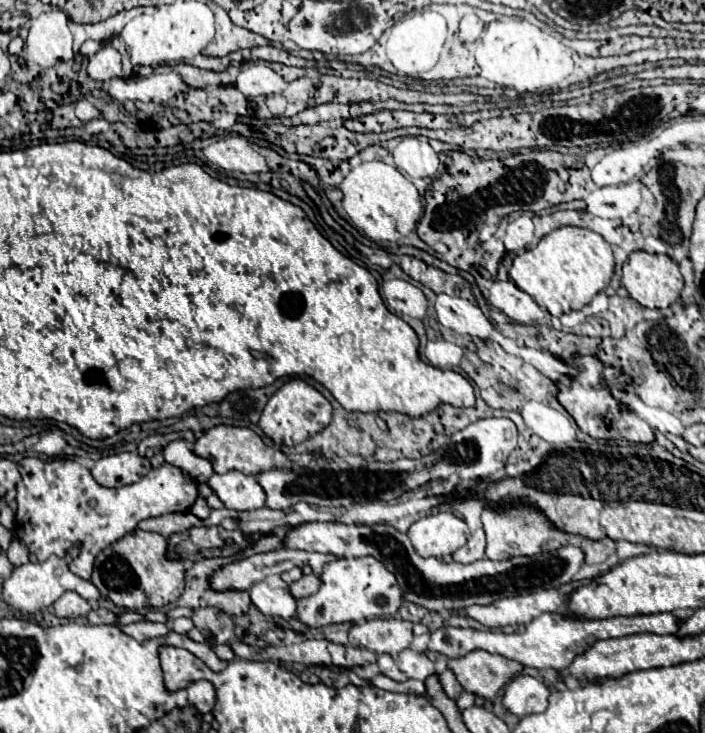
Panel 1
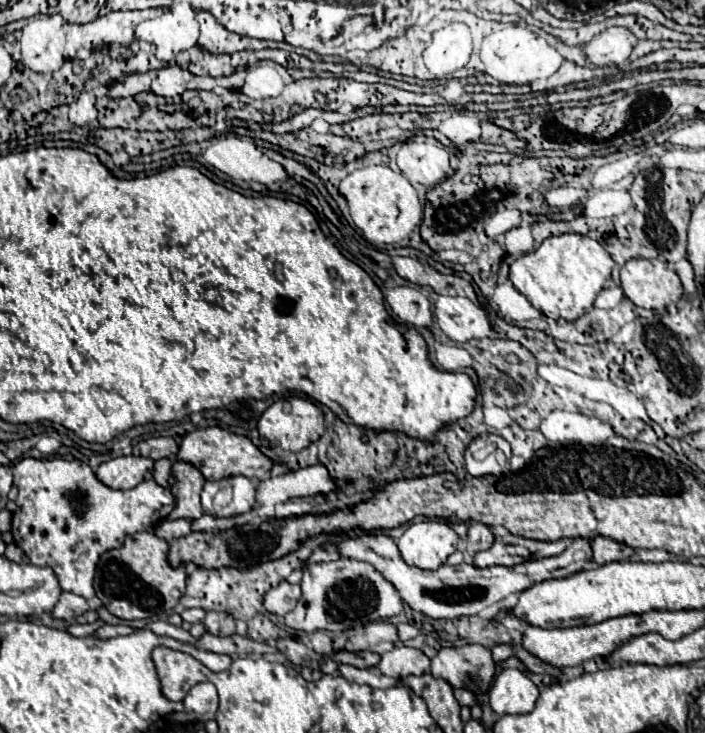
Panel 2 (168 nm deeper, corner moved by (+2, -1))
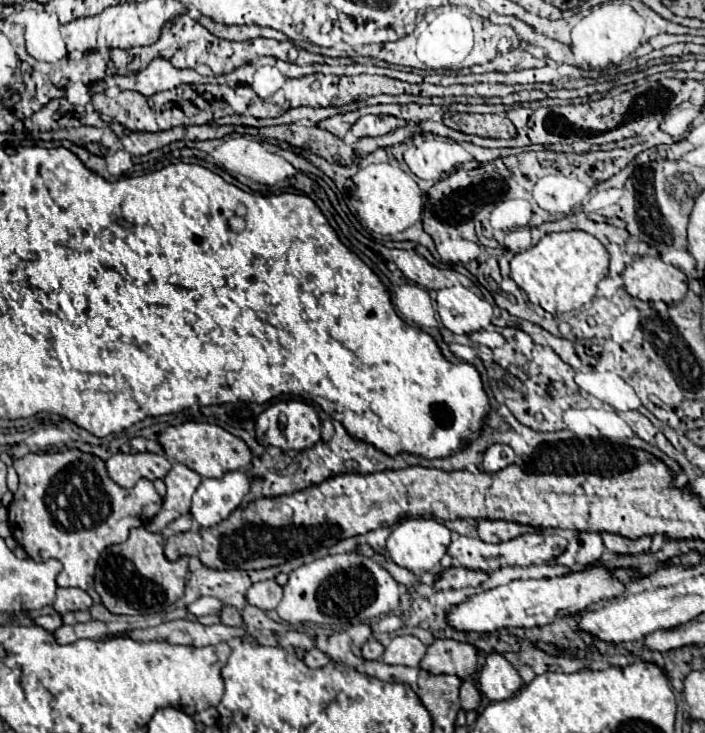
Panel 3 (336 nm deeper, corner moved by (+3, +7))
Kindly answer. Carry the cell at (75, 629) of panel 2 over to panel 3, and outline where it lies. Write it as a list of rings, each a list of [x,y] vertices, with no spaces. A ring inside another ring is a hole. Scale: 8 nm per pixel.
[[[55,614],[55,616],[37,616],[37,618],[31,620],[31,624],[41,626],[41,628],[45,628],[47,632],[53,632],[53,630],[57,630],[63,622],[61,622],[61,616]]]

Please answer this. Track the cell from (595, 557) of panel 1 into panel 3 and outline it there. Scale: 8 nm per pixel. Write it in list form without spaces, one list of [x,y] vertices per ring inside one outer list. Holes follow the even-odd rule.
[[[603,532],[603,544],[607,550],[615,552],[615,554],[641,554],[641,552],[649,552],[651,548],[651,536],[641,536],[639,540],[629,540],[629,538],[623,538],[619,534],[609,534],[609,532]]]

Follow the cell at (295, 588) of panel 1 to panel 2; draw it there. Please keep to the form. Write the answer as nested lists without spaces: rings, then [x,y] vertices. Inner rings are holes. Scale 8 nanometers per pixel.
[[[282,580],[276,588],[266,592],[264,608],[272,614],[284,616],[286,612],[290,612],[294,608],[294,604],[300,600],[300,596],[302,596],[302,590],[298,584],[288,584],[286,580]]]

